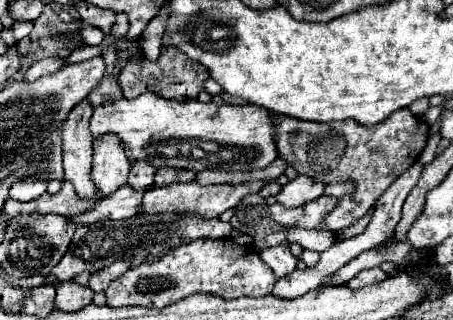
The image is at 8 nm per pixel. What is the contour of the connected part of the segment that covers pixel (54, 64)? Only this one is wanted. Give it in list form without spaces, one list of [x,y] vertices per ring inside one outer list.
[[[43,57],[43,59],[35,61],[35,63],[27,69],[25,81],[35,81],[35,79],[39,79],[39,77],[43,77],[43,75],[51,75],[51,73],[55,73],[55,71],[61,69],[61,67],[63,67],[63,61],[61,61],[61,59]]]

